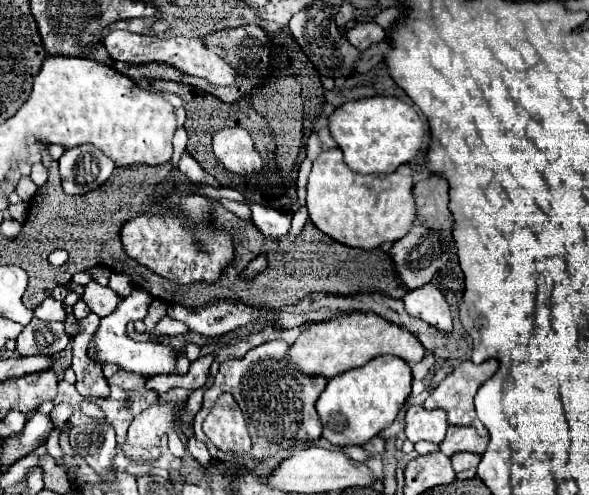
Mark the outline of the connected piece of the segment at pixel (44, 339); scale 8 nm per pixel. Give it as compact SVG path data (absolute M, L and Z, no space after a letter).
M32 318L30 324L16 338L16 352L20 356L36 356L36 354L54 356L66 348L68 340L70 338L64 332L62 322L44 322Z

